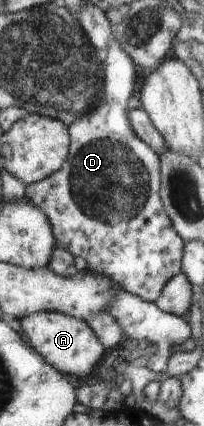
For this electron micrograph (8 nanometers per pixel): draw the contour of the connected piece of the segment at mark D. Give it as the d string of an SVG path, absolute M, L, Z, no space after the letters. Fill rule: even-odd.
M108 41L105 51L107 58L101 61L105 73L102 100L99 105L93 105L89 115L79 117L68 127L71 143L61 169L40 182L26 186L24 199L48 219L59 246L70 251L74 257L83 257L95 274L110 278L125 291L138 295L146 302L156 303L165 284L182 271L180 263L184 241L172 228L170 217L164 212L159 195L158 153L135 135L127 117L128 101L135 93L133 85L137 67L116 41Z

